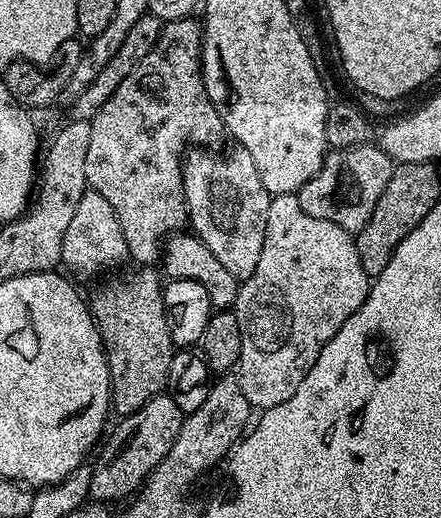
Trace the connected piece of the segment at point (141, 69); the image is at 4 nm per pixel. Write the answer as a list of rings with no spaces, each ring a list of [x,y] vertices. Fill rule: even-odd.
[[[196,18],[171,19],[161,28],[159,41],[119,81],[119,89],[103,101],[103,105],[93,118],[91,125],[91,142],[87,148],[87,169],[85,181],[88,190],[99,193],[115,209],[123,237],[127,241],[129,259],[137,265],[153,265],[163,254],[163,244],[170,235],[178,234],[186,226],[185,190],[181,180],[183,152],[187,145],[196,145],[201,149],[213,149],[227,132],[215,105],[209,99],[207,89],[201,76],[201,41],[203,27]]]

